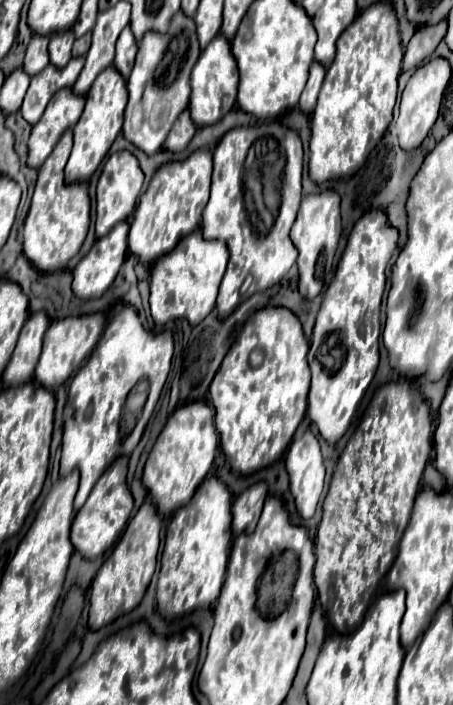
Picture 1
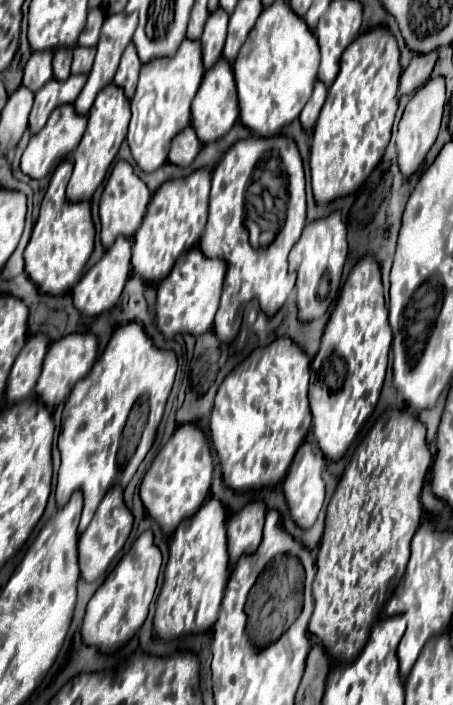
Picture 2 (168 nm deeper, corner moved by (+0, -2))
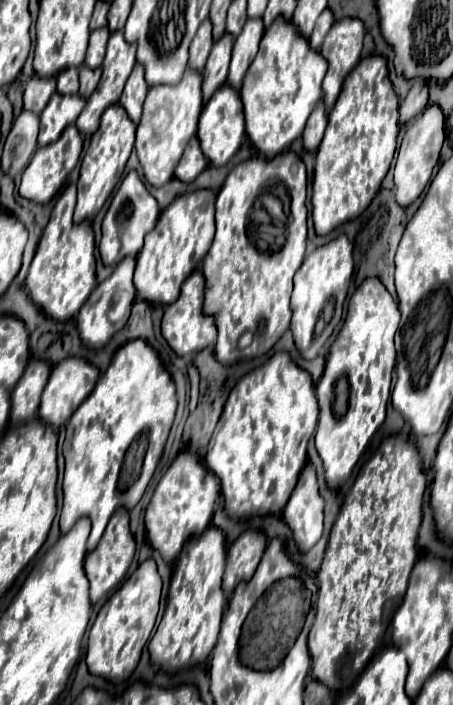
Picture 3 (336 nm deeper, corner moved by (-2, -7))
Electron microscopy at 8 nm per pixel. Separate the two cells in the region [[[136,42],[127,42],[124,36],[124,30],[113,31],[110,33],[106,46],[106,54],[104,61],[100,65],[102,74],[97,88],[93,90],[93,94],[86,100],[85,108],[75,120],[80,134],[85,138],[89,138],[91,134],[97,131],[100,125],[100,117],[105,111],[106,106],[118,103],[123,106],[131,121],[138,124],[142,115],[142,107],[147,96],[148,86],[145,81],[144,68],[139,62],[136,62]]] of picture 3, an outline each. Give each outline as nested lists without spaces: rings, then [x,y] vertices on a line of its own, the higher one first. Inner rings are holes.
[[[124,30],[113,31],[113,33],[110,33],[106,46],[105,58],[100,65],[100,68],[102,69],[100,81],[97,88],[93,90],[93,94],[86,100],[85,108],[82,109],[81,114],[79,114],[79,117],[77,117],[74,123],[83,137],[89,138],[91,134],[97,131],[98,126],[100,125],[100,117],[103,111],[105,111],[106,106],[118,103],[125,82],[129,78],[129,75],[136,64],[136,50],[136,42],[127,42],[124,36]]]
[[[139,62],[134,65],[118,104],[123,106],[131,121],[138,124],[142,115],[142,107],[147,96],[148,86],[145,81],[144,68]]]

